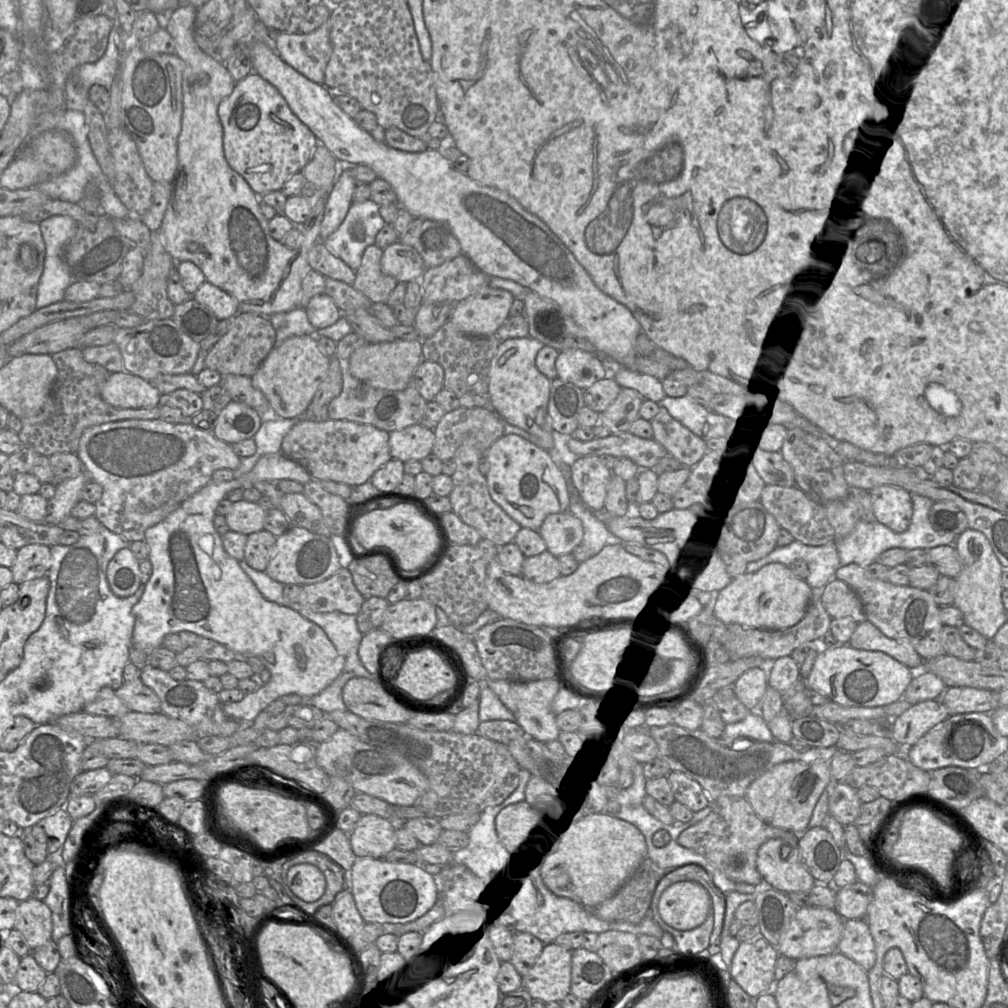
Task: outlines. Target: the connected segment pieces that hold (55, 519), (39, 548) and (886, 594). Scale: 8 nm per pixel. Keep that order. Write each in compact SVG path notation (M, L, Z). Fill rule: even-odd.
M82 471L74 478L61 481L56 486L54 496L47 502L46 515L43 522L57 525L69 516L72 508L81 501L80 493L89 480L88 474Z
M26 544L17 550L15 562L10 568L13 582L20 585L44 577L50 565L50 547L42 544Z
M855 563L840 566L835 572L835 578L847 583L857 593L867 620L885 636L908 640L924 661L946 654L941 642L944 625L940 619L940 606L928 590L871 579L866 575L866 568Z

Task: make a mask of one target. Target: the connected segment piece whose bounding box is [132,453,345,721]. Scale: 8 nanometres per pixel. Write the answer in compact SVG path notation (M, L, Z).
M282 453L266 454L258 459L250 472L239 478L223 482L210 481L161 522L145 531L144 541L148 546L147 559L151 563L152 573L144 586L142 596L132 608L135 619L132 647L144 653L150 653L161 646L164 636L189 631L223 644L246 657L263 657L271 673L269 682L259 686L256 691L246 694L238 702L223 703L225 714L236 721L254 719L273 700L286 694L294 693L303 698L317 695L340 675L345 665L344 657L337 652L320 626L304 618L297 611L263 597L243 571L239 561L225 551L221 535L214 528L213 519L216 508L230 491L237 488L253 488L252 485L259 481L272 482L281 479L294 480L304 485L312 477L303 466Z

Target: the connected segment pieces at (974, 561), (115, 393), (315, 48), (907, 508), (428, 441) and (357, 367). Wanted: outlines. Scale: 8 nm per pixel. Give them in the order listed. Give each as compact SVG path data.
M967 528L956 538L953 547L957 549L962 564L962 569L955 578L953 605L963 613L965 625L975 629L990 641L1007 622L1007 611L1001 599L1004 590L1001 584L1002 565L988 539L980 531Z
M126 371L111 373L101 396L116 408L154 408L161 405L161 393L151 382Z
M329 18L310 33L279 32L277 54L309 80L323 84L325 69L332 54Z
M882 485L871 489L869 496L878 522L896 533L908 529L913 515L908 491L899 486Z
M420 424L410 425L402 430L389 432L390 454L402 462L421 461L432 454L435 441L434 430Z
M395 339L391 342L367 343L351 354L349 372L354 378L371 387L400 391L408 386L422 360L422 339L410 341Z

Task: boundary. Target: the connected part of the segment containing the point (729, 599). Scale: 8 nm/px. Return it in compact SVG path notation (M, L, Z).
M769 563L756 572L733 578L718 592L713 604L714 616L726 625L739 624L766 630L783 630L796 625L805 615L812 598L812 589L797 578L787 565Z

